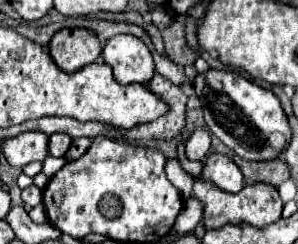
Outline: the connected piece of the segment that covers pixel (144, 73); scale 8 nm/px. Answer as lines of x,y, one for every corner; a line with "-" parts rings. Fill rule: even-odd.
125,33
107,39
101,57
113,69
113,77
123,85
149,83
155,75
151,51
135,35

